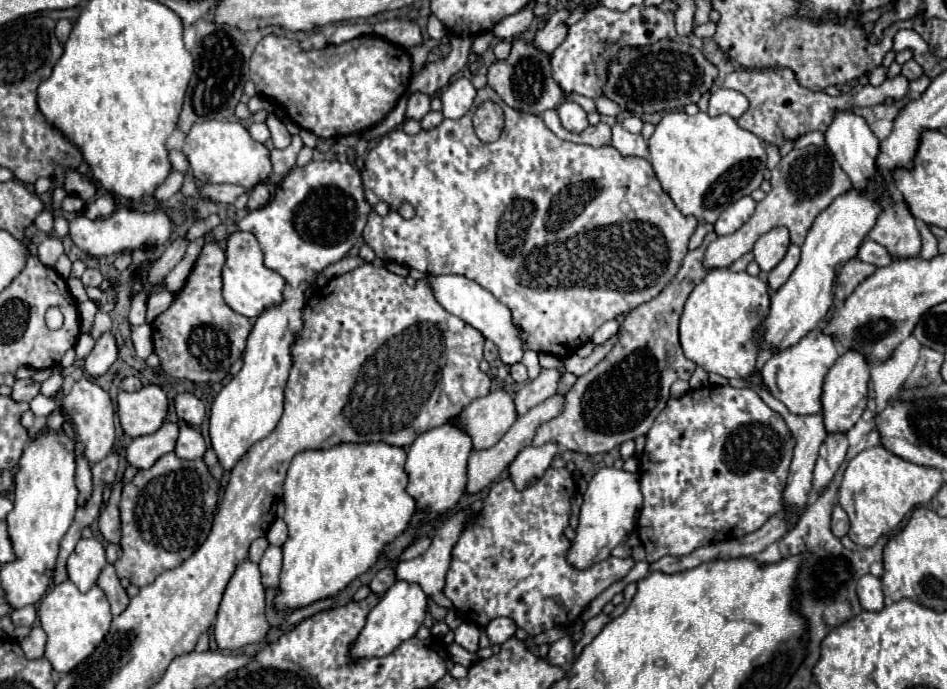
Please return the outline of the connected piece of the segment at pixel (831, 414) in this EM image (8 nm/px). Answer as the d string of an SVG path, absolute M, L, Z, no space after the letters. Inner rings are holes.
M847 350L843 356L837 358L823 386L823 416L827 432L847 432L861 418L867 406L867 382L869 382L869 362L863 354Z

